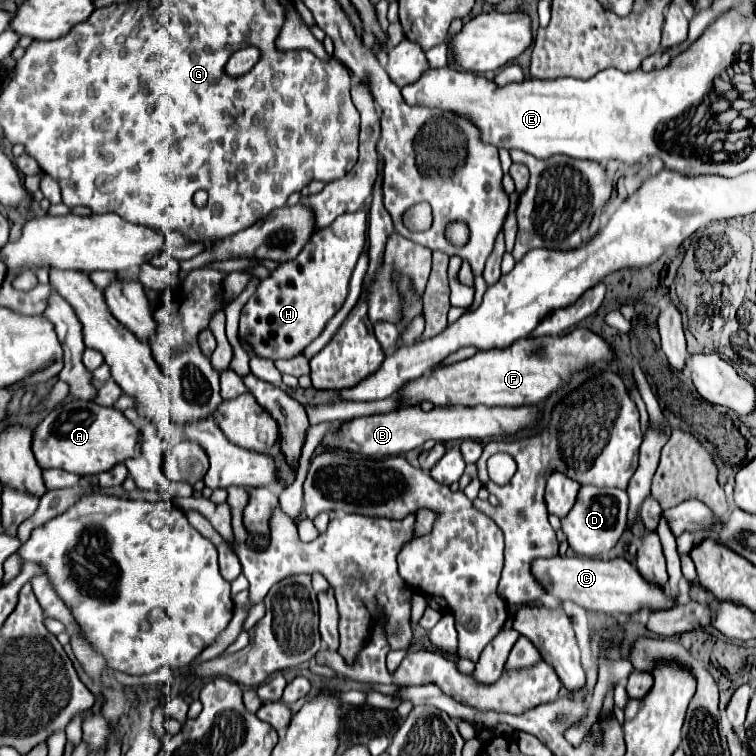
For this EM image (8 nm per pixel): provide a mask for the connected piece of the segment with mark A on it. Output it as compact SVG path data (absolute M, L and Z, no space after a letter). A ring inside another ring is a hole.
M88 400L58 404L34 430L32 450L42 470L62 468L80 476L100 474L126 458L136 456L138 428L116 408L104 408Z

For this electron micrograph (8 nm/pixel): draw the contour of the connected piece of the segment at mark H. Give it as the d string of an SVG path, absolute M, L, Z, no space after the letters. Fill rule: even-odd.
M364 210L336 218L332 226L316 232L294 260L278 264L276 270L258 284L254 296L240 312L238 330L238 338L252 346L254 356L272 362L296 358L320 336L348 296L352 270L366 244L366 228L368 220Z

